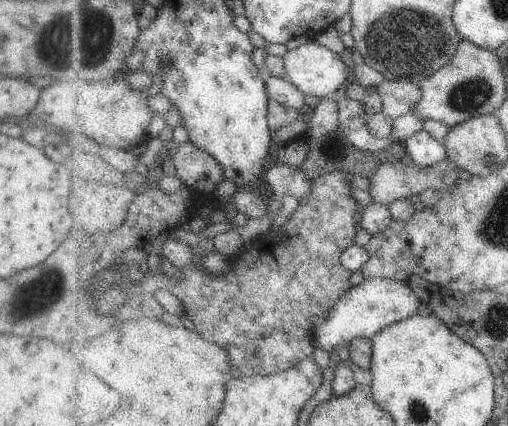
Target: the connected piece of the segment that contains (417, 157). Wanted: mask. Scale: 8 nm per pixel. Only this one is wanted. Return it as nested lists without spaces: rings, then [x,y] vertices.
[[[424,128],[412,135],[404,144],[415,163],[423,167],[437,165],[449,158],[445,143],[434,138],[434,135]]]

